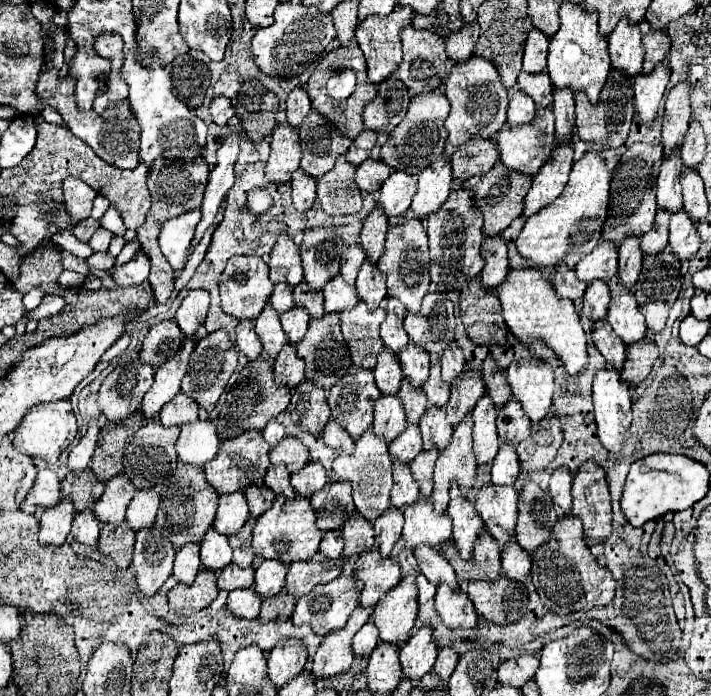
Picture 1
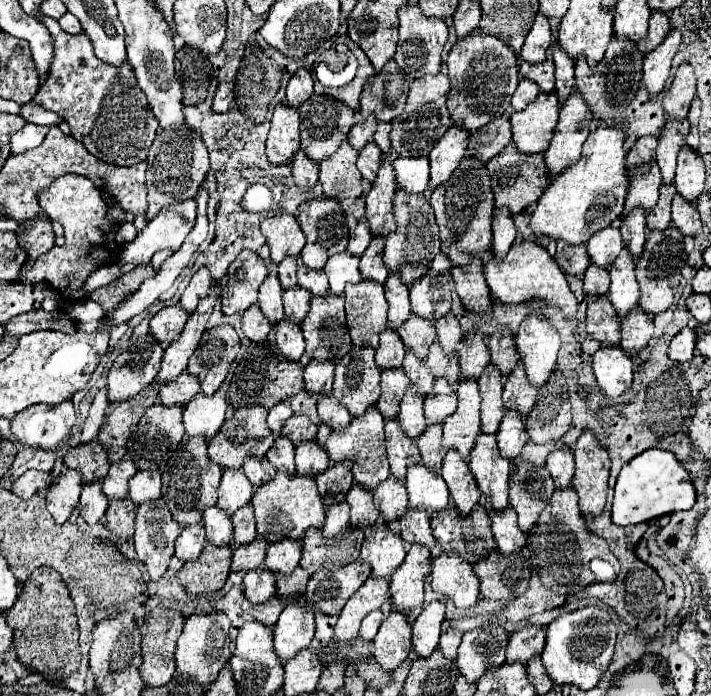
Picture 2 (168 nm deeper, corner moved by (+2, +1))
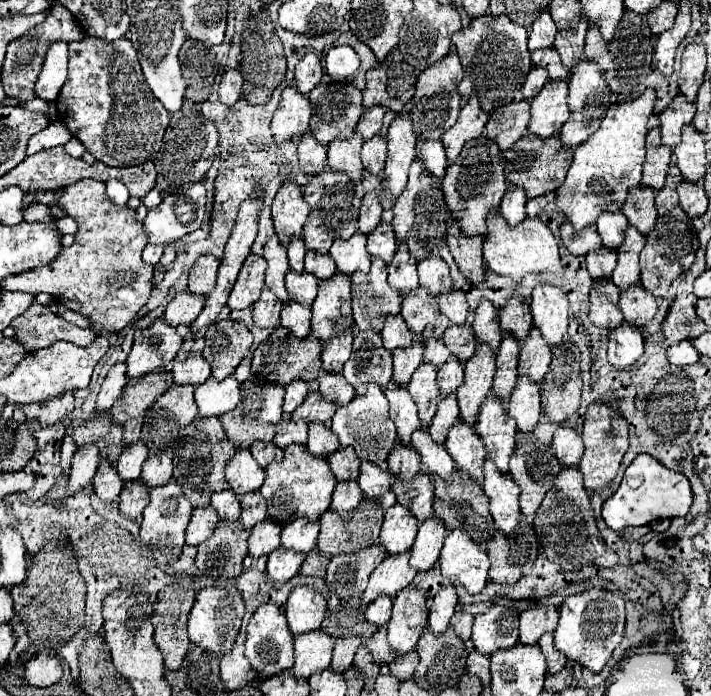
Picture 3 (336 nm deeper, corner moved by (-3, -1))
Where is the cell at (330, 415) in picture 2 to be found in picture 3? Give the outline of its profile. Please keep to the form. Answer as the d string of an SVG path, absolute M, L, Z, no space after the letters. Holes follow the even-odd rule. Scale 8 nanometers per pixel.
M331 373L319 375L319 393L331 403L335 403L337 407L351 403L351 399L355 397L355 391L351 389L351 385L343 381L343 375L331 375Z

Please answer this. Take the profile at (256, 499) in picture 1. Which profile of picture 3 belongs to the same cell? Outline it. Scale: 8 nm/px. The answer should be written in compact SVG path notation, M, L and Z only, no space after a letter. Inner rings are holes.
M261 441L255 443L255 445L251 445L251 455L253 455L253 459L255 459L261 467L267 467L267 465L269 465L271 461L275 461L275 459L283 459L283 451L277 449L275 443L273 443L273 445L263 445Z

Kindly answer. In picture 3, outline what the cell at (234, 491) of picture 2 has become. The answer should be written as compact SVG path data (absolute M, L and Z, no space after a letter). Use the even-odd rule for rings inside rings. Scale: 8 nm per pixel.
M239 449L225 469L225 479L227 479L227 487L235 495L243 497L245 493L253 493L263 485L265 471L259 469L249 449Z

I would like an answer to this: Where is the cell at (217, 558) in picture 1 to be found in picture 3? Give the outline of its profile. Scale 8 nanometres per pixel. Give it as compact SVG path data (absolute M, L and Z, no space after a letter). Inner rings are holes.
M231 489L219 491L211 495L211 505L217 511L221 521L237 521L241 507L239 507L239 499L235 497L235 493L231 493Z

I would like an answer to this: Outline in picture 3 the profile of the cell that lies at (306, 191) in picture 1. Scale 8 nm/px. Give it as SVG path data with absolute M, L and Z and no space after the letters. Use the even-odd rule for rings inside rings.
M307 133L307 137L301 137L299 147L297 147L297 155L299 155L299 167L305 175L317 175L325 169L327 165L327 147L319 145L311 133Z

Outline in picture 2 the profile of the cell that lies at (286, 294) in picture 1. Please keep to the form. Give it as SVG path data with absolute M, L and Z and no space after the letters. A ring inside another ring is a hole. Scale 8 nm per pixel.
M290 255L282 263L278 263L278 279L282 283L282 289L292 289L296 285L296 259Z

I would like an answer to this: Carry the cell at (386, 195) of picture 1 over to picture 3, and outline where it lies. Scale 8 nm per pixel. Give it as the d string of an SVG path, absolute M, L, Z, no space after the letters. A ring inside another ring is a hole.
M429 141L429 143L423 143L421 147L417 147L417 159L431 175L443 179L445 167L447 167L447 157L443 153L441 141Z

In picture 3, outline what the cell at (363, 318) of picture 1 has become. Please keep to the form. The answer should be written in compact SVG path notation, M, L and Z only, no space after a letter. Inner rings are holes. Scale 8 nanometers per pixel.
M373 259L371 261L371 271L369 273L353 273L351 275L353 281L353 319L359 331L367 331L373 329L377 333L381 333L383 323L389 315L397 315L401 309L401 297L399 293L395 293L389 285L387 285L387 265L383 265L383 261Z

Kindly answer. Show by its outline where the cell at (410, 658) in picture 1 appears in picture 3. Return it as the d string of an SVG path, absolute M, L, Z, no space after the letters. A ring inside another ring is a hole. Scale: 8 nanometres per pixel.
M445 585L441 593L435 595L431 607L429 607L429 625L427 629L433 635L443 635L449 627L449 621L457 607L457 593L453 585Z

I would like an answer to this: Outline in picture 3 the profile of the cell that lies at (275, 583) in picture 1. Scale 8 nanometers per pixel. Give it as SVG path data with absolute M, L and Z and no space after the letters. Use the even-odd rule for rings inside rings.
M293 521L281 533L281 547L305 555L315 547L317 533L319 533L319 523Z

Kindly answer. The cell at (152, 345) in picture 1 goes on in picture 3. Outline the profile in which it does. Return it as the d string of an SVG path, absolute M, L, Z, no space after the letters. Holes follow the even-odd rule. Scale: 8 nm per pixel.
M179 293L167 305L163 319L167 321L167 325L173 325L173 327L179 327L179 325L189 327L191 321L195 321L195 317L201 313L201 309L203 309L203 297L193 293Z

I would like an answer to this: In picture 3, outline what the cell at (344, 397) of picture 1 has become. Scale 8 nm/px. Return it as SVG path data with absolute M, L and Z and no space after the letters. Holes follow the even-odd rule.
M355 331L353 353L341 371L341 375L355 389L355 393L357 395L367 393L369 381L375 381L381 389L387 389L391 373L393 373L391 353L383 349L381 335L371 331L363 333Z

